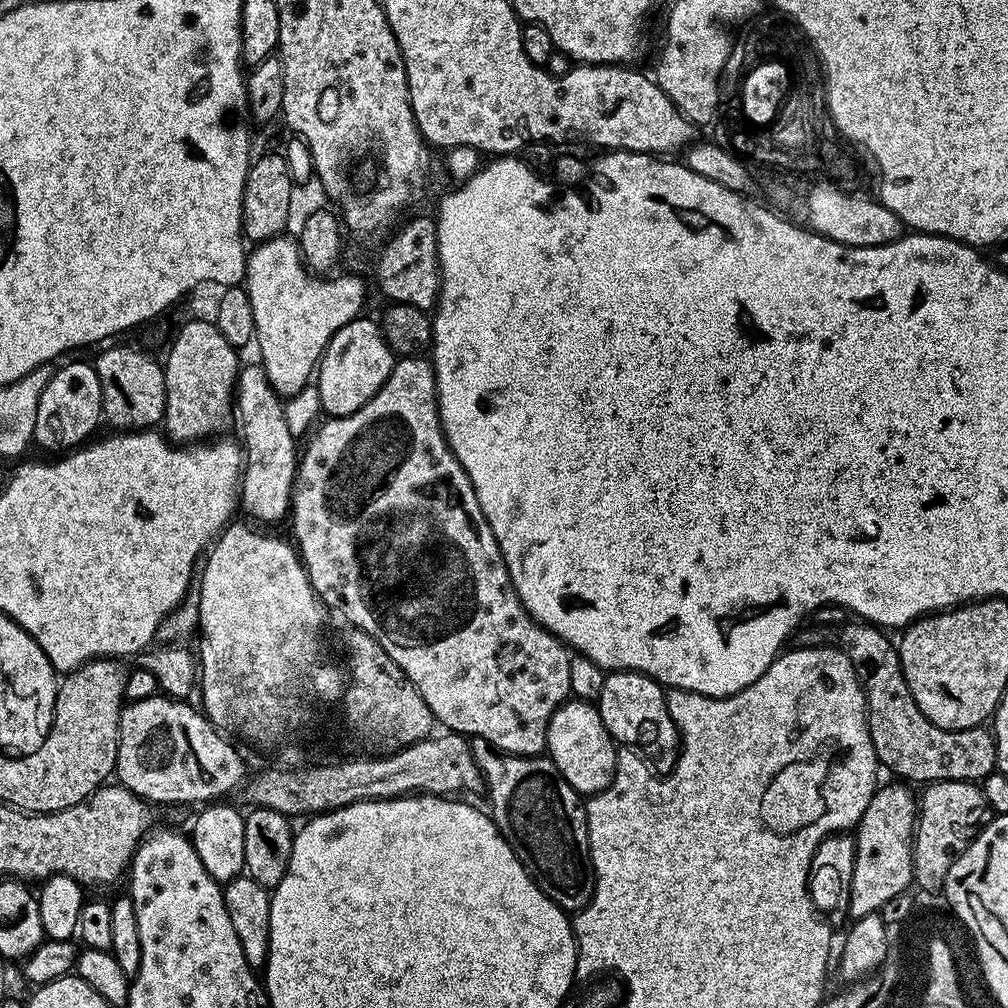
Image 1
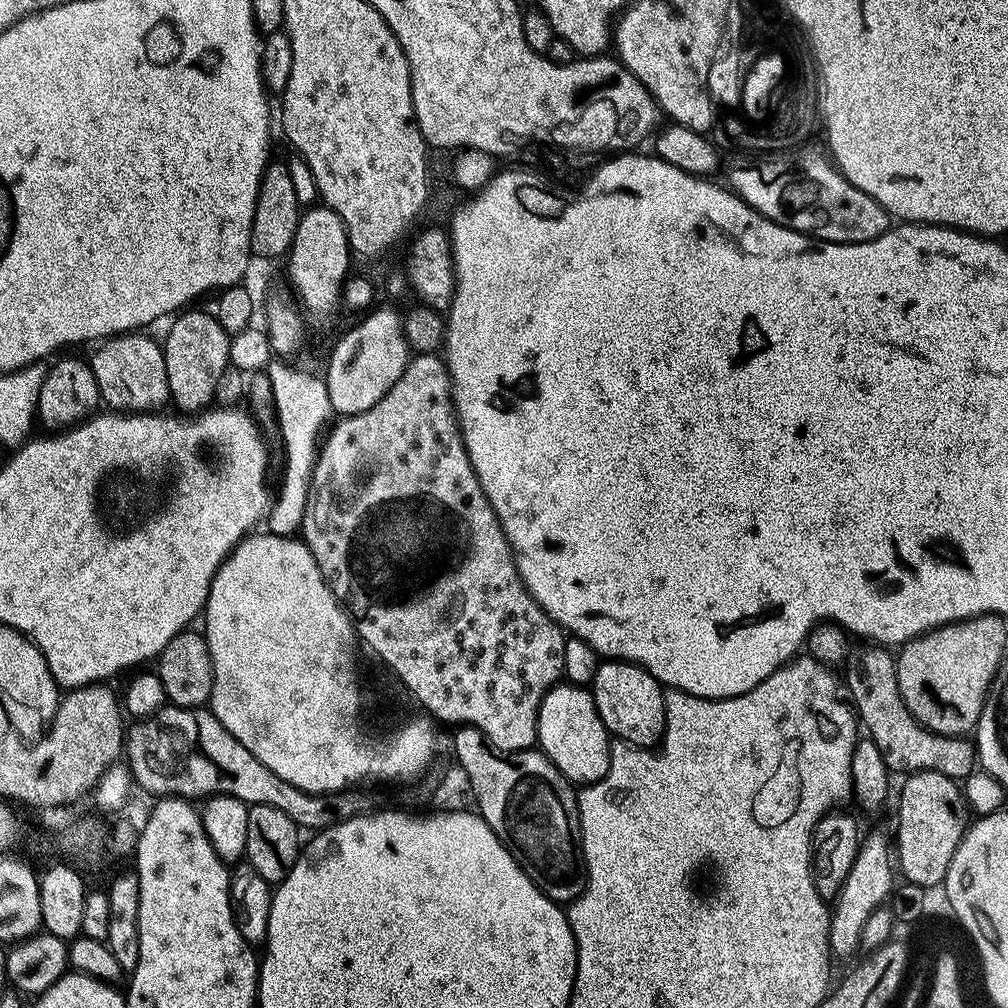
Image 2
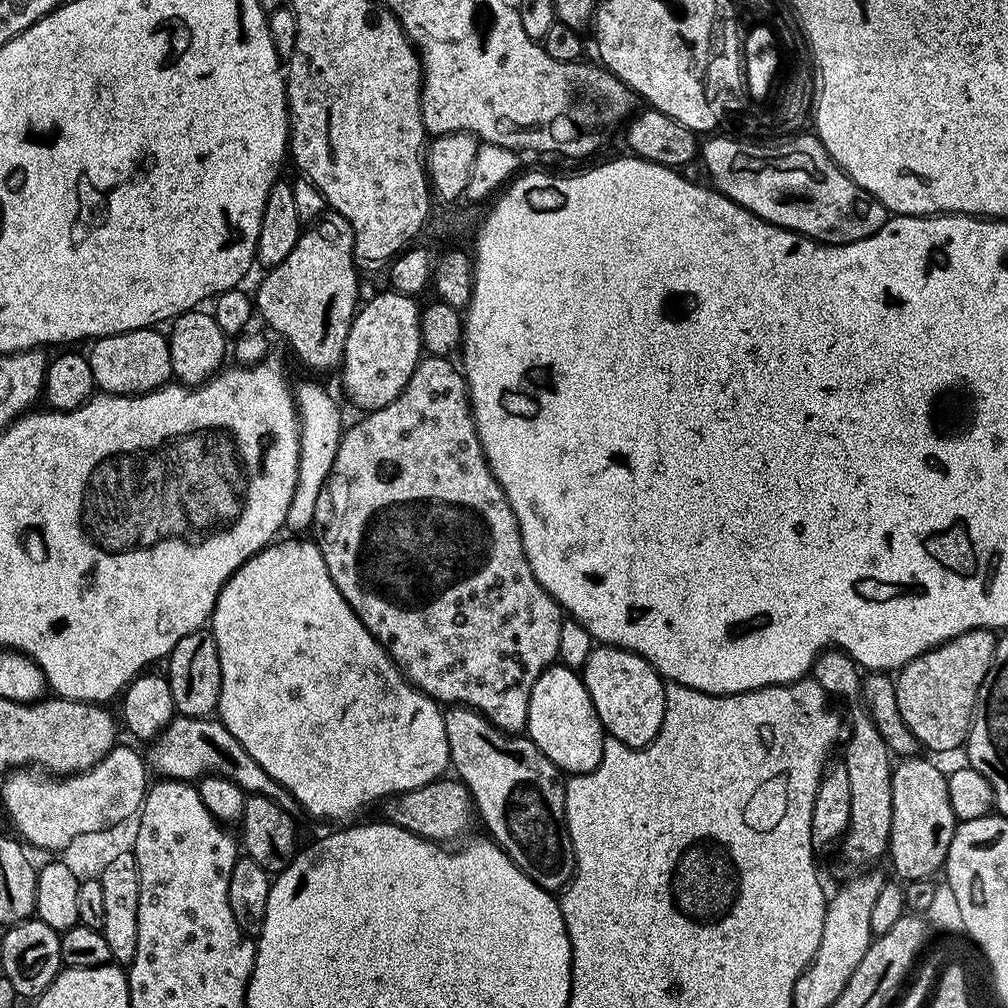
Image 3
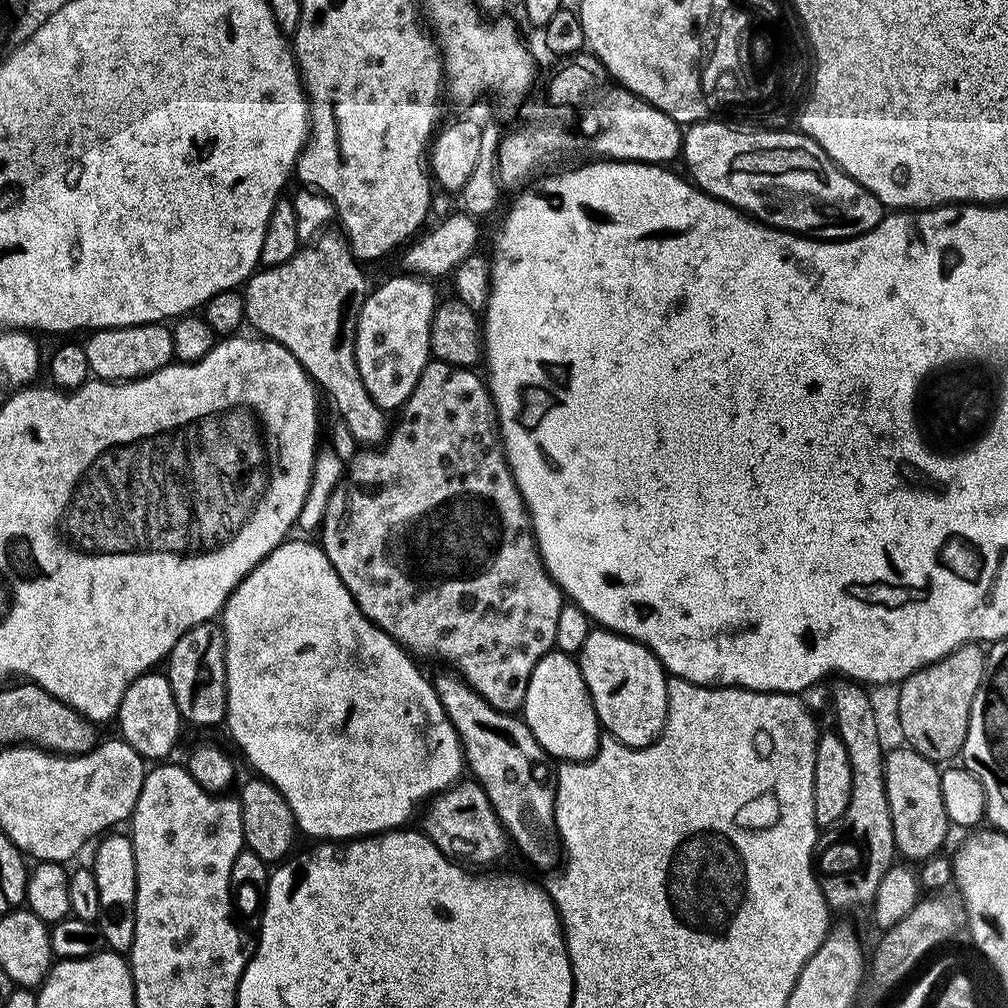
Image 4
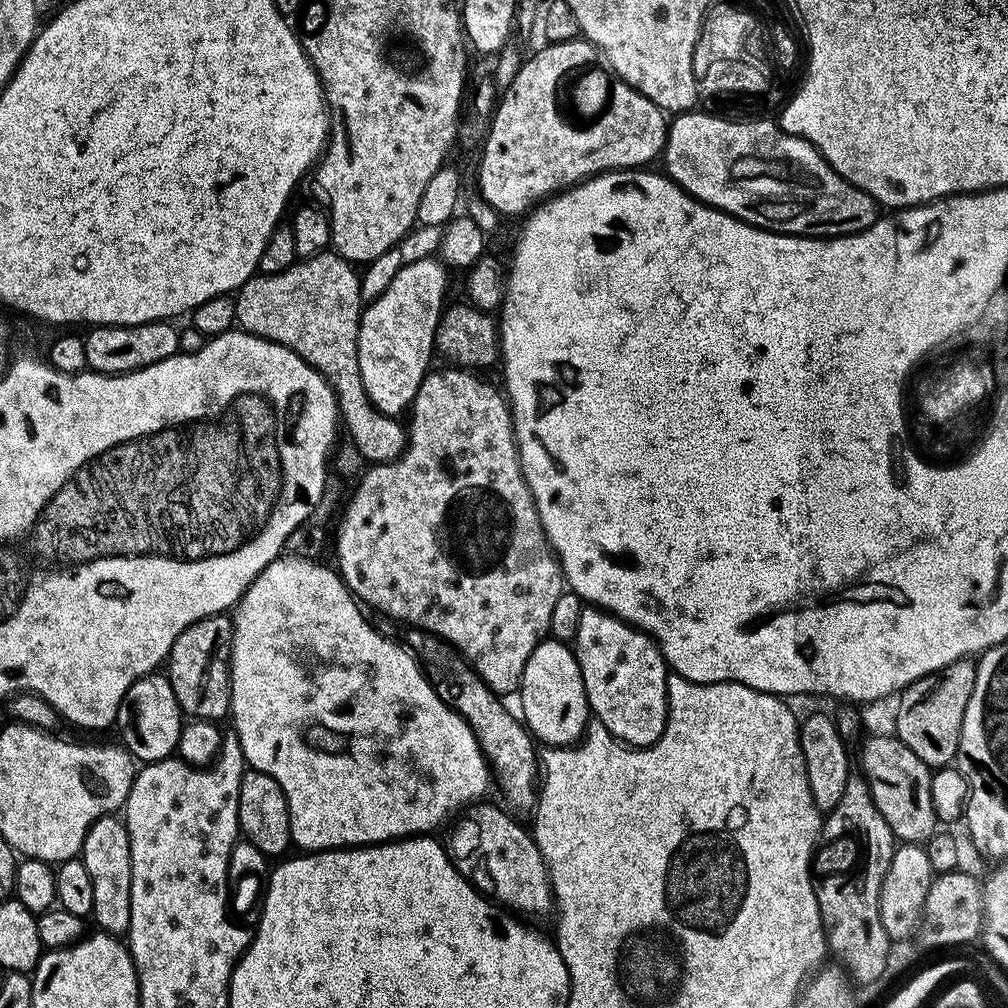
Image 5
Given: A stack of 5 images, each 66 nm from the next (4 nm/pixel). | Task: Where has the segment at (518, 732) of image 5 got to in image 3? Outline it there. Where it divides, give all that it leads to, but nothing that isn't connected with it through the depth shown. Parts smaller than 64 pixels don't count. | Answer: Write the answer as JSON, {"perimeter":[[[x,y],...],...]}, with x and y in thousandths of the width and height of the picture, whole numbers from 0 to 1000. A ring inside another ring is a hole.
{"perimeter":[[[445,701],[440,706],[440,719],[447,765],[466,784],[475,813],[478,817],[480,813],[485,827],[489,829],[485,830],[534,880],[549,887],[563,881],[571,868],[571,848],[560,812],[562,774],[556,763],[546,756],[546,752],[542,752],[542,748],[538,748],[538,744],[534,744],[534,740],[523,729],[499,726],[496,722],[491,722],[471,702]]]}

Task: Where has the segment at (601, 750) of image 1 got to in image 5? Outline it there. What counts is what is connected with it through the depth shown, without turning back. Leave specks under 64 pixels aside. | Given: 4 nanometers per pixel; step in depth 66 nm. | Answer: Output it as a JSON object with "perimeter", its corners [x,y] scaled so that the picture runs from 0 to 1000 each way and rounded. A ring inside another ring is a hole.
{"perimeter":[[[541,633],[532,644],[530,649],[526,649],[526,657],[522,657],[522,665],[518,669],[518,677],[514,684],[514,691],[516,690],[516,698],[520,701],[520,706],[518,705],[519,717],[523,720],[524,724],[528,727],[529,731],[537,739],[540,740],[567,740],[572,737],[578,731],[579,727],[583,724],[583,719],[585,717],[585,703],[583,700],[583,693],[581,692],[581,681],[579,680],[579,674],[577,673],[577,665],[573,661],[573,653],[571,652],[570,646],[563,638],[556,635],[551,635],[549,633]]]}

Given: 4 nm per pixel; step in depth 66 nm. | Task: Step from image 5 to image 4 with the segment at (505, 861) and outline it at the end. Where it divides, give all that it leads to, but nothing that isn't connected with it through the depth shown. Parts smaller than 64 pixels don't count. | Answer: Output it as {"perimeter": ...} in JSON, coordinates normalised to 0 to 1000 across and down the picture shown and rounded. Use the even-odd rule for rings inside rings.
{"perimeter":[[[459,773],[441,786],[436,786],[434,790],[424,795],[420,806],[421,828],[427,835],[431,835],[431,839],[439,849],[443,849],[457,859],[492,857],[503,847],[504,841],[506,845],[504,827],[494,808],[490,808],[490,800],[486,792],[482,792],[480,781],[472,777],[471,773]]]}

